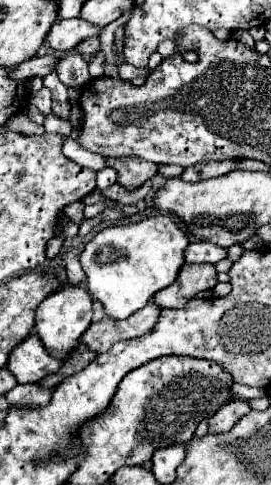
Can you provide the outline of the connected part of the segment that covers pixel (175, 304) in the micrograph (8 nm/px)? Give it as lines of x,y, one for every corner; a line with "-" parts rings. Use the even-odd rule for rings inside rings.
183,265
177,281
171,283
171,287
165,287
165,291
159,291
153,295
153,303
161,309
181,309
191,301
197,293
213,289
217,285
215,279
217,271
213,265

